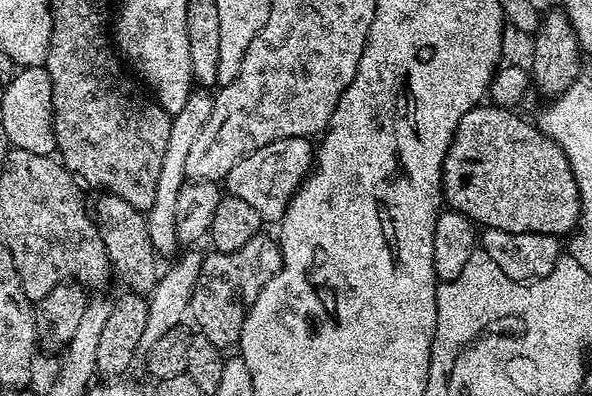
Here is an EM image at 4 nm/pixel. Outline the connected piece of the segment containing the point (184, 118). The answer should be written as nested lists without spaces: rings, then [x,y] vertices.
[[[206,90],[191,91],[184,106],[173,113],[170,129],[168,130],[168,150],[164,150],[164,162],[160,166],[160,178],[156,178],[156,202],[152,202],[149,212],[145,213],[148,226],[148,238],[152,242],[155,253],[179,251],[178,235],[176,234],[176,198],[183,184],[187,181],[184,162],[188,159],[188,149],[196,134],[204,126],[208,114],[212,114],[214,96]]]

